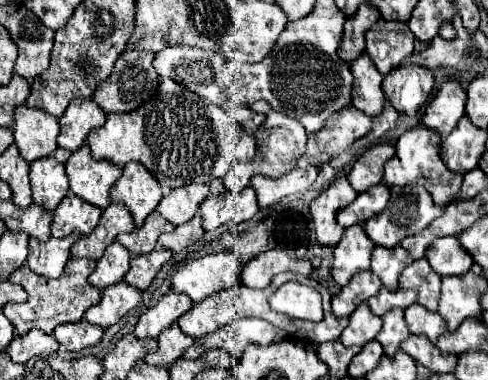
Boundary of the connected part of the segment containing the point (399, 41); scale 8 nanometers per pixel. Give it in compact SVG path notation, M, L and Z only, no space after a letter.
M375 22L367 34L367 54L375 62L381 74L389 74L393 68L401 66L407 56L413 52L415 36L403 22Z

